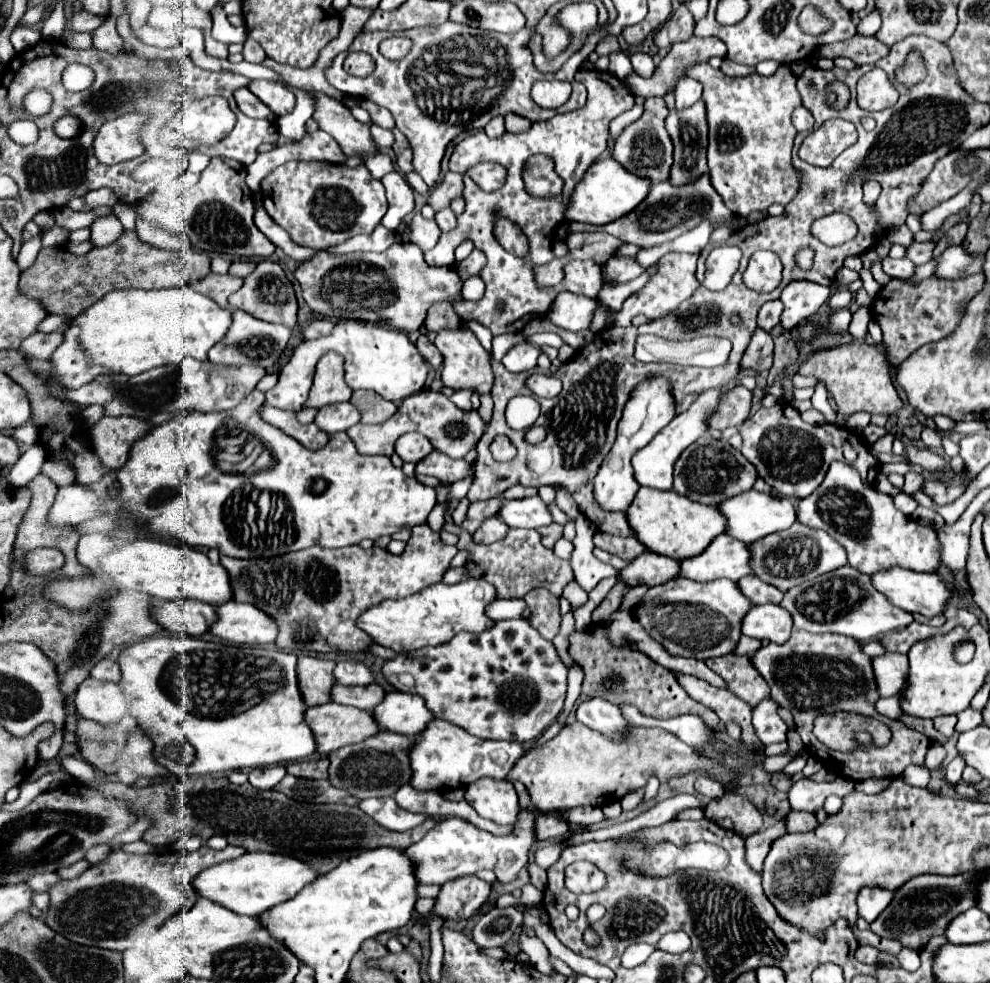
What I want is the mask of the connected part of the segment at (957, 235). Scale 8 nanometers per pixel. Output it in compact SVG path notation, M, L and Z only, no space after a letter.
M959 222L959 224L955 224L951 230L947 230L947 232L937 240L937 246L935 246L935 250L933 250L933 256L935 256L935 258L939 258L939 256L945 252L945 248L947 248L947 246L961 244L961 242L965 240L967 228L969 228L969 226L967 226L965 222Z

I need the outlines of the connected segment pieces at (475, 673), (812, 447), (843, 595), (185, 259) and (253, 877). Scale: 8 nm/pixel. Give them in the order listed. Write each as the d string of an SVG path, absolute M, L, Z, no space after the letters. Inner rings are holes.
M525 618L501 620L493 630L485 630L485 634L457 634L457 638L445 646L427 646L425 650L399 654L385 662L383 674L397 690L425 698L425 704L437 718L457 722L457 726L465 726L469 734L489 740L531 742L539 738L549 724L557 720L567 692L567 666L561 662L553 642L545 640ZM403 674L411 676L411 680L403 682L399 678Z
M787 402L775 404L773 412L769 412L769 408L757 410L739 428L739 434L743 436L743 446L741 446L743 456L757 466L759 476L771 488L775 488L779 494L787 498L793 498L793 496L807 498L823 482L825 472L833 460L849 462L853 468L859 470L861 478L869 484L873 484L879 474L879 460L869 452L867 444L859 438L859 434L835 424L817 424L817 426L807 424L801 420L799 412ZM847 452L853 454L851 460L847 460ZM787 456L795 456L795 462L801 462L807 456L803 462L809 462L809 464L801 464L801 470L795 472L791 460L787 462Z
M841 566L833 572L827 572L823 576L817 576L815 580L811 580L811 584L801 584L791 588L789 592L785 592L785 598L781 602L781 606L785 610L789 610L793 614L793 622L795 628L799 630L807 630L807 632L835 632L835 634L843 634L843 636L851 636L857 638L861 642L871 642L871 640L879 640L883 634L893 632L897 628L905 628L913 622L913 616L897 606L893 606L879 590L875 590L875 586L871 584L871 576L863 574L851 566Z
M123 230L123 234L109 246L93 248L85 256L71 254L65 246L43 248L35 264L21 272L19 292L27 298L39 300L49 314L67 316L65 328L91 304L103 298L107 292L123 288L171 288L171 286L189 286L197 280L203 280L211 272L211 258L205 252L181 250L169 252L153 248L137 238L135 230Z
M247 852L235 860L215 864L199 874L195 880L199 896L205 896L213 902L221 902L221 906L247 916L263 914L277 904L295 898L299 890L313 884L319 874L301 858L279 852Z

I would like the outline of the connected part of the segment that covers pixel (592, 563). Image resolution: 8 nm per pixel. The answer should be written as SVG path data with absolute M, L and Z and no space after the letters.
M583 514L581 518L575 520L575 526L577 526L577 536L573 540L573 554L569 558L569 564L571 564L575 580L581 584L585 592L589 592L597 586L599 580L609 578L609 576L619 576L621 572L609 564L601 564L593 556L595 530L593 530L593 524Z

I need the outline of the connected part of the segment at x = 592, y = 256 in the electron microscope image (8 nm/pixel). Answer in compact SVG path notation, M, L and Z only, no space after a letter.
M605 230L597 232L579 232L569 234L565 240L569 254L559 258L559 264L569 264L571 260L593 260L595 264L605 264L609 258L615 256L615 252L625 244L619 238L613 238Z

